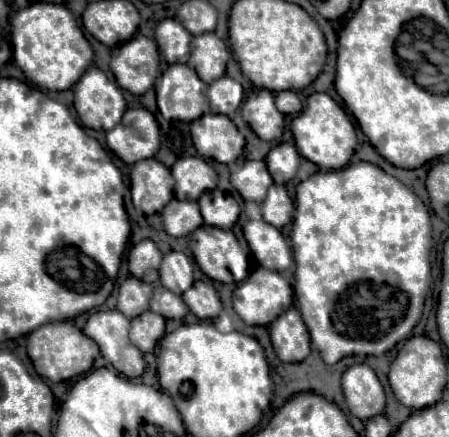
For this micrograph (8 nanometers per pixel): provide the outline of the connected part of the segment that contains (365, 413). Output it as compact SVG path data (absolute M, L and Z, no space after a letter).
M360 363L344 371L342 375L342 389L350 413L362 421L380 415L386 405L386 395L382 383L378 381L376 373Z

